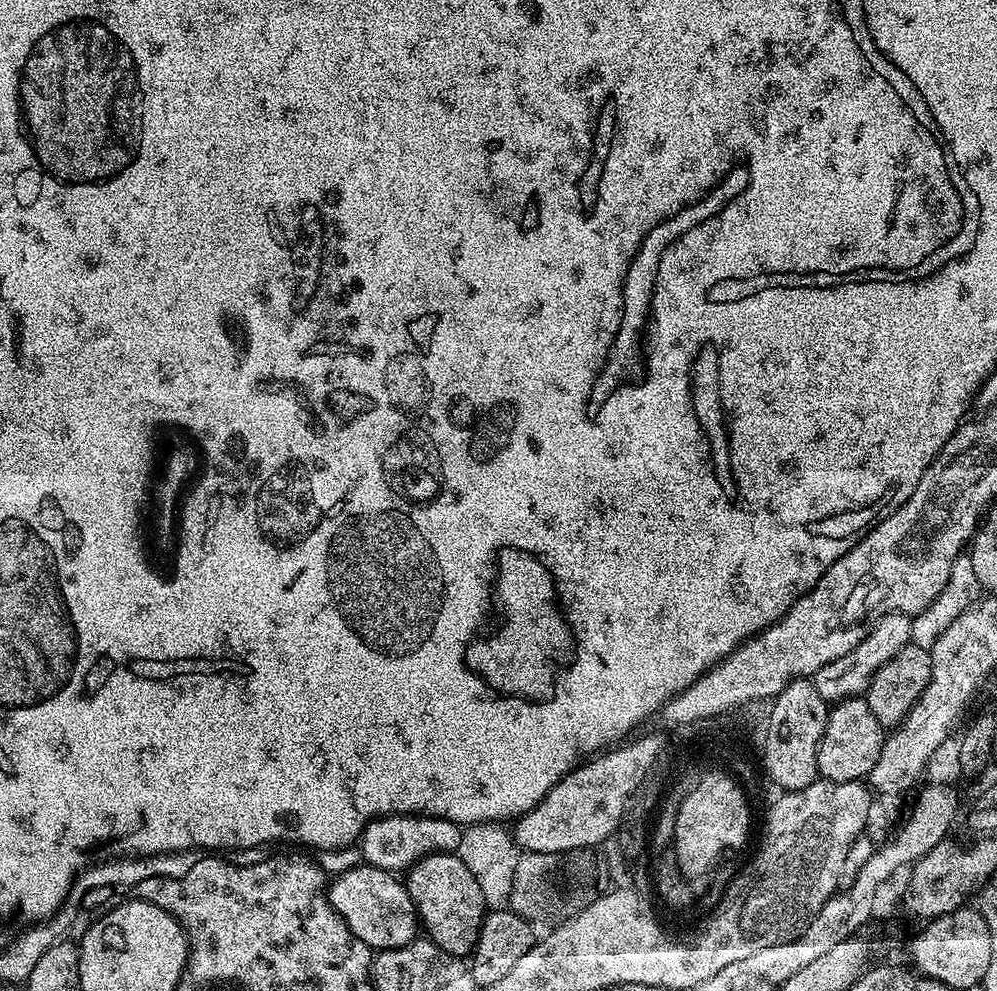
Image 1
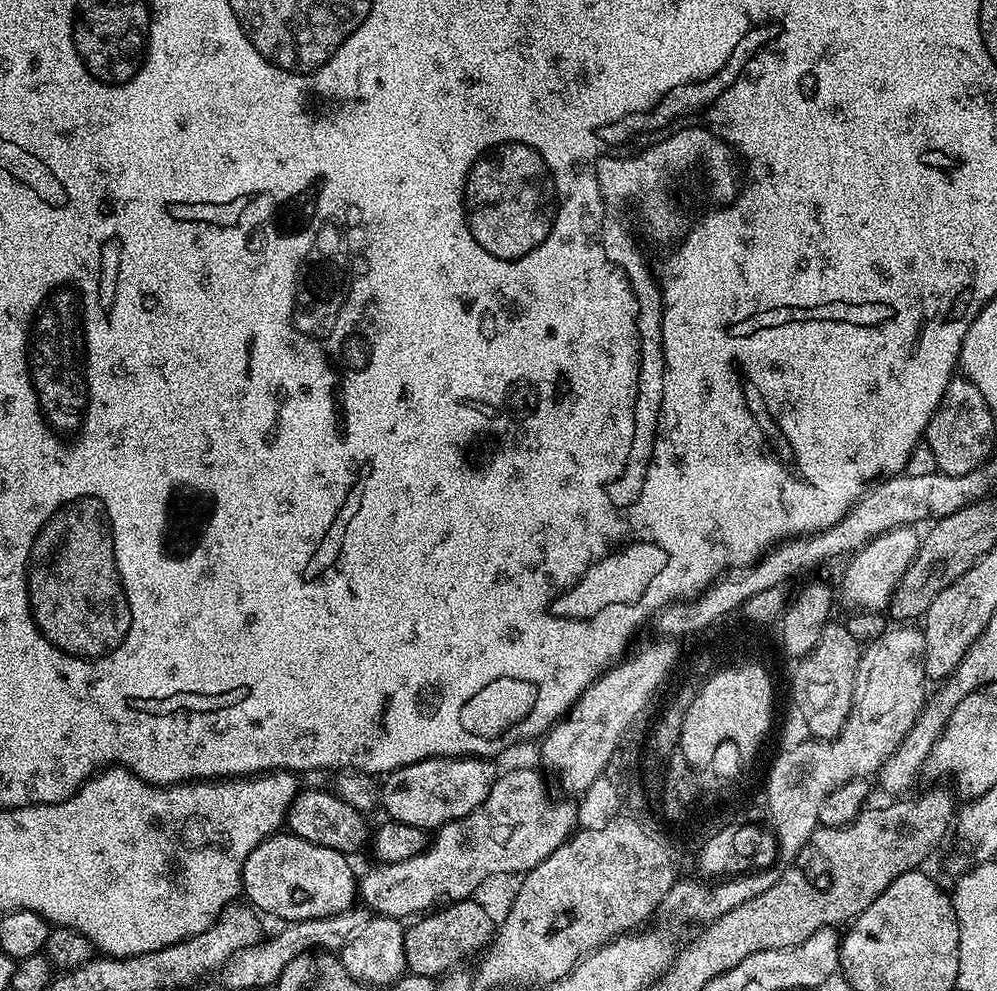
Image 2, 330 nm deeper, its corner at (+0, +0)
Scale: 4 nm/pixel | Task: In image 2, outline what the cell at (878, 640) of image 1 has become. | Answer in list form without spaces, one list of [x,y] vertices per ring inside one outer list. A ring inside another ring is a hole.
[[[912,526],[891,528],[886,532],[875,536],[868,544],[865,544],[859,552],[855,553],[847,561],[844,568],[844,577],[838,584],[838,592],[844,595],[844,600],[856,610],[884,610],[888,607],[894,590],[906,574],[910,562],[916,557],[922,539],[921,533]]]

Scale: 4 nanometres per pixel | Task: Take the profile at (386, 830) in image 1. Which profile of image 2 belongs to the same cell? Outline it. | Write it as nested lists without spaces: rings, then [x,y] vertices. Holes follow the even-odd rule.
[[[431,756],[428,760],[402,766],[383,777],[380,804],[388,811],[387,819],[406,822],[406,826],[418,826],[425,830],[441,828],[443,824],[466,818],[466,814],[478,810],[478,806],[486,802],[486,794],[490,794],[498,775],[498,768],[492,764],[495,763],[491,759],[478,756]]]

